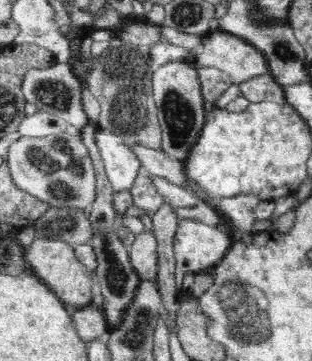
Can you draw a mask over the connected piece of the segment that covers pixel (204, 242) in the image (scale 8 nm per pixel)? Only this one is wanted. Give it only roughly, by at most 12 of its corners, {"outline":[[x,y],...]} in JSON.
{"outline":[[178,219],[173,237],[177,287],[194,286],[194,271],[220,262],[224,229]]}

